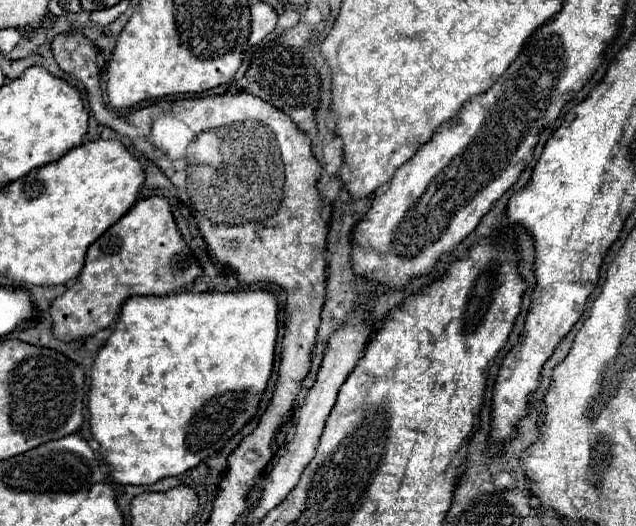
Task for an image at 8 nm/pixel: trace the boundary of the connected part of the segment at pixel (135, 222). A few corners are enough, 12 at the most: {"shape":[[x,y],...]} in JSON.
{"shape":[[142,199],[90,245],[52,303],[54,335],[90,337],[126,299],[202,267],[168,199]]}

